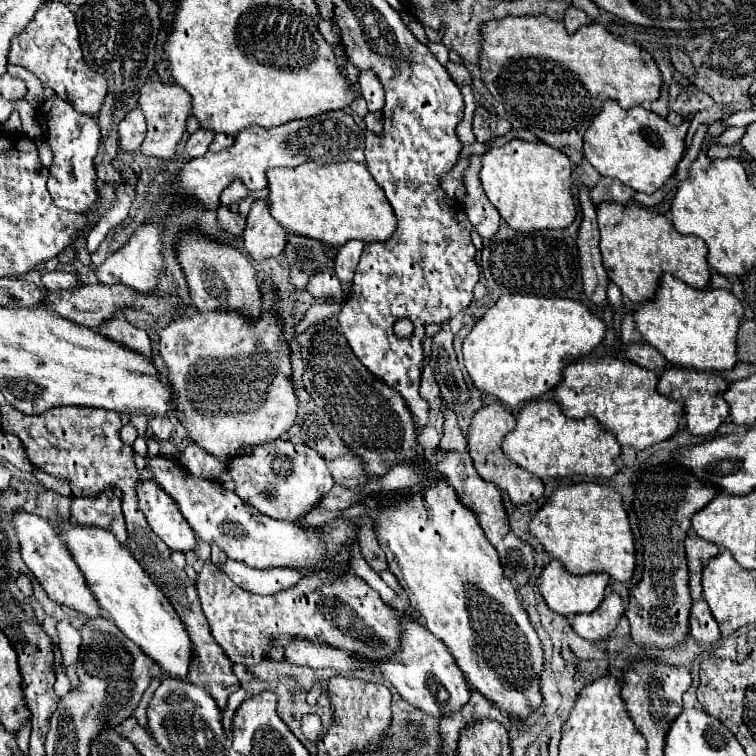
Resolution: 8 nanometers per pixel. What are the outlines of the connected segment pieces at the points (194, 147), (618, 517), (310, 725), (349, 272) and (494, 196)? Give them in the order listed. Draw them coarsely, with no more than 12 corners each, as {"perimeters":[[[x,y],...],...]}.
{"perimeters":[[[199,128],[187,140],[191,158],[203,156],[215,136],[213,130]],[[557,488],[529,528],[571,574],[623,584],[637,560],[621,494]],[[315,714],[301,718],[303,734],[319,740],[321,720]],[[361,240],[339,248],[335,272],[341,282],[351,282],[363,252]],[[511,140],[481,156],[481,182],[519,232],[567,228],[573,164]]]}

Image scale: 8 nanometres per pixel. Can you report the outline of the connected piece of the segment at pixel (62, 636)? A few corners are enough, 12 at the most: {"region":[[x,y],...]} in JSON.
{"region":[[69,620],[59,622],[63,666],[77,660],[81,632]]}

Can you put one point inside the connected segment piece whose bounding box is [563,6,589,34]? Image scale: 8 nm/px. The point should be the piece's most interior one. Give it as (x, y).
(574, 18)

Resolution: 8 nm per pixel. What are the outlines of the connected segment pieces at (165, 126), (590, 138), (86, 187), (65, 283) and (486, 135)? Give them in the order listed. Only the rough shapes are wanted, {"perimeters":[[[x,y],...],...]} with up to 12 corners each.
{"perimeters":[[[149,76],[137,104],[147,122],[139,152],[173,160],[191,94]],[[605,102],[583,156],[601,176],[653,194],[675,174],[679,126]],[[59,96],[37,108],[53,152],[53,204],[89,212],[99,202],[97,120]],[[41,270],[47,290],[77,288],[79,282],[69,272]],[[483,106],[475,108],[473,132],[489,144],[507,134],[511,124]]]}

